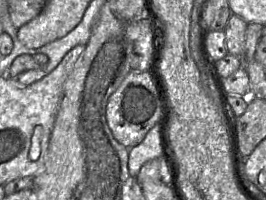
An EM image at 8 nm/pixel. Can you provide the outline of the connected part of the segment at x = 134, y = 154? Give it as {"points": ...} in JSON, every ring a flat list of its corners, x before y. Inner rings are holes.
{"points":[[158,123,148,131,141,143,129,149,128,169,130,175,137,178,141,167,155,158,162,158,167,167,162,128]]}

